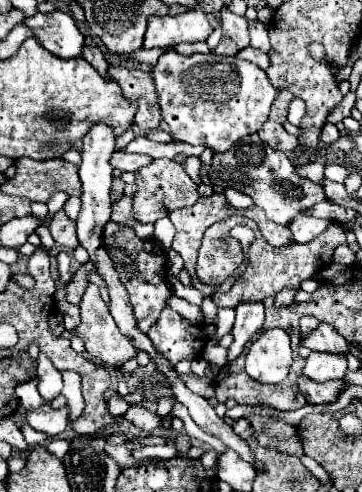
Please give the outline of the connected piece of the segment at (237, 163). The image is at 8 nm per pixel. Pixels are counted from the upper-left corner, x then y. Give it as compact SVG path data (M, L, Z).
M256 133L248 135L246 139L240 139L236 147L224 153L214 153L212 165L208 169L208 177L216 187L224 187L224 189L232 187L252 197L254 205L264 209L266 217L280 225L288 225L296 215L302 215L302 209L312 207L314 203L326 197L322 185L298 177L296 167L292 167L292 161L282 151L274 151L270 145L262 143Z

